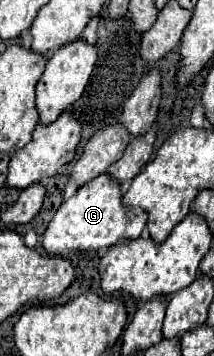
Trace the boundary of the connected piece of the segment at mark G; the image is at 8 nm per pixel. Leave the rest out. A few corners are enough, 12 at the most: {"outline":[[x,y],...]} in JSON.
{"outline":[[95,177],[43,233],[49,255],[141,237],[147,217]]}

